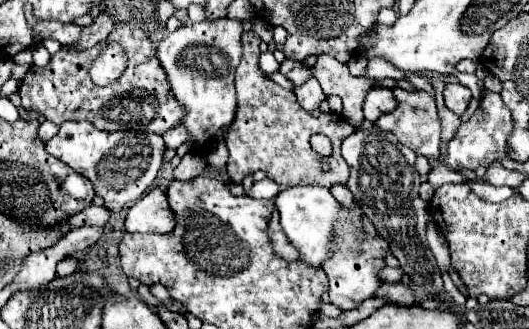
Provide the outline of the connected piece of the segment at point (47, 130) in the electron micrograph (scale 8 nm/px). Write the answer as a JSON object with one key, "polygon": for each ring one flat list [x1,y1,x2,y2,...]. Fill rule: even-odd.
{"polygon":[[46,120,46,122,42,122,42,124,40,124,38,136,40,136,40,140,42,140,42,142,48,142,54,134,58,134,58,130,60,130,60,126,56,126,54,122]]}

